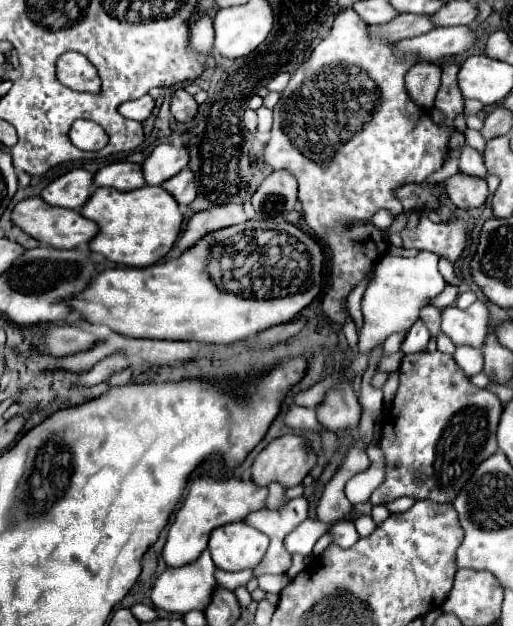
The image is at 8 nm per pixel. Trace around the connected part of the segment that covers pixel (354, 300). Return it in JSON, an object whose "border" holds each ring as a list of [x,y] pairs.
{"border":[[[362,281],[350,295],[348,295],[348,309],[350,309],[350,315],[354,317],[354,323],[356,323],[356,331],[362,329],[362,311],[360,311],[360,301],[362,301],[362,293],[366,289],[366,281]]]}

